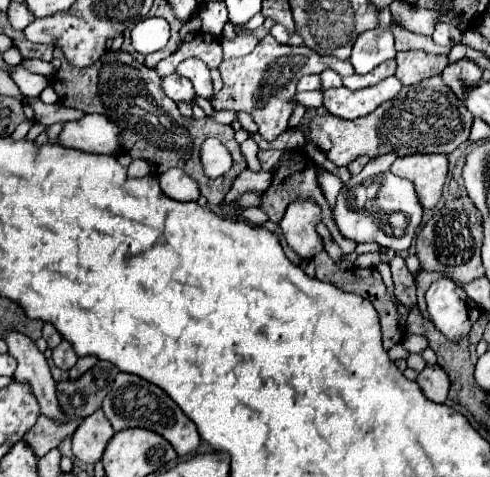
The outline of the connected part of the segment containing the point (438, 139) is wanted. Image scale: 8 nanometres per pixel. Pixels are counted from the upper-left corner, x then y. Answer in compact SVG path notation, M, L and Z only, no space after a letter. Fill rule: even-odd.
M442 76L428 78L424 82L404 86L396 98L380 104L368 116L358 120L344 120L332 114L316 116L310 124L310 136L336 166L348 166L358 156L380 156L396 152L398 156L410 156L420 152L454 152L460 144L468 142L472 128L472 114L464 102L450 90Z

